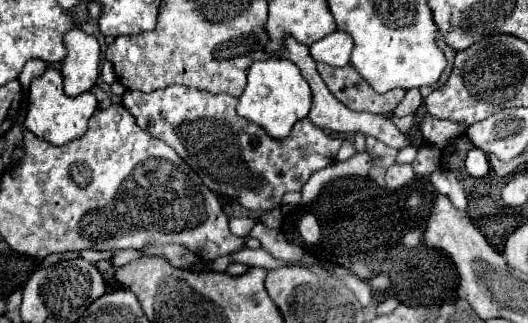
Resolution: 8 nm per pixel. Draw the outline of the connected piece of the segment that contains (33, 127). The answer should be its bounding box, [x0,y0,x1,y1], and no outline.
[25,69,97,145]

